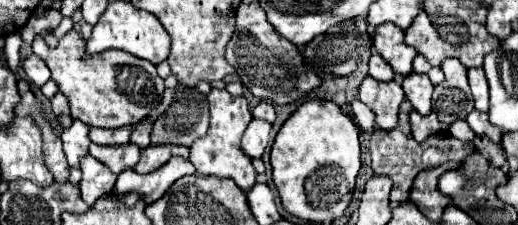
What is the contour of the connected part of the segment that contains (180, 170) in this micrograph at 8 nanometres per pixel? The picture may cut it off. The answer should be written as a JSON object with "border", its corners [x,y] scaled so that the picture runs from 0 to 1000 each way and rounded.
{"border":[[[330,702],[319,738],[292,773],[264,773],[261,756],[245,747],[226,791],[218,862],[234,862],[241,907],[261,907],[272,871],[280,907],[295,907],[322,853],[322,836],[338,800],[365,773],[376,773],[376,747],[361,702]]]}

